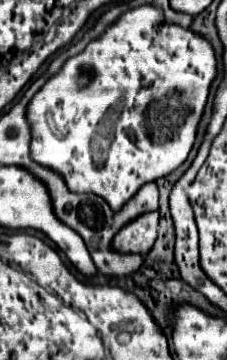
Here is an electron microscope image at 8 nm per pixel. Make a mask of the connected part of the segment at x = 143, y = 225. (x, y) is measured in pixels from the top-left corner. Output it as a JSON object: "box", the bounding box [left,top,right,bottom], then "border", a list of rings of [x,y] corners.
{"box":[113,213,159,255],"border":[[[143,213],[141,217],[135,217],[125,225],[113,239],[113,247],[123,253],[139,253],[145,255],[155,239],[157,239],[157,223],[159,223],[159,213]]]}

